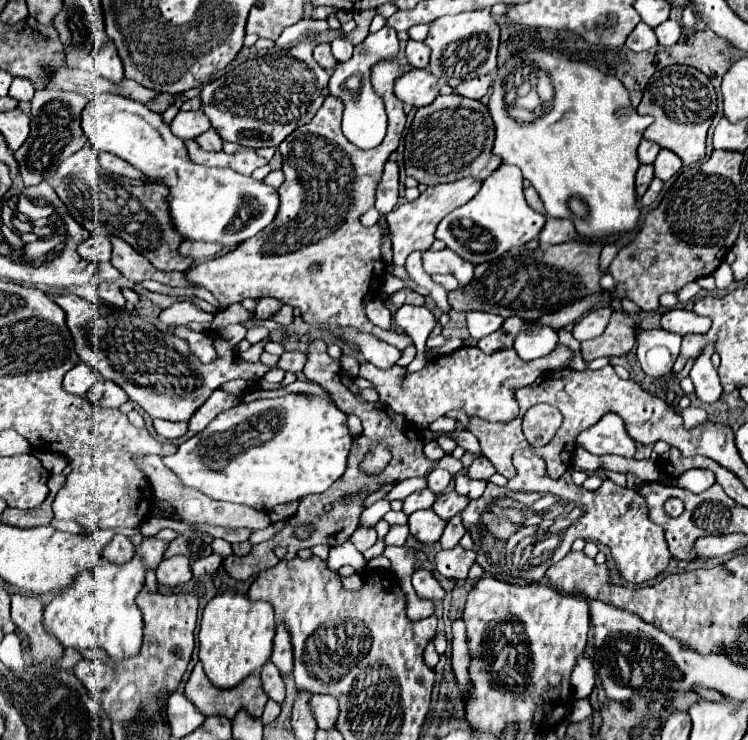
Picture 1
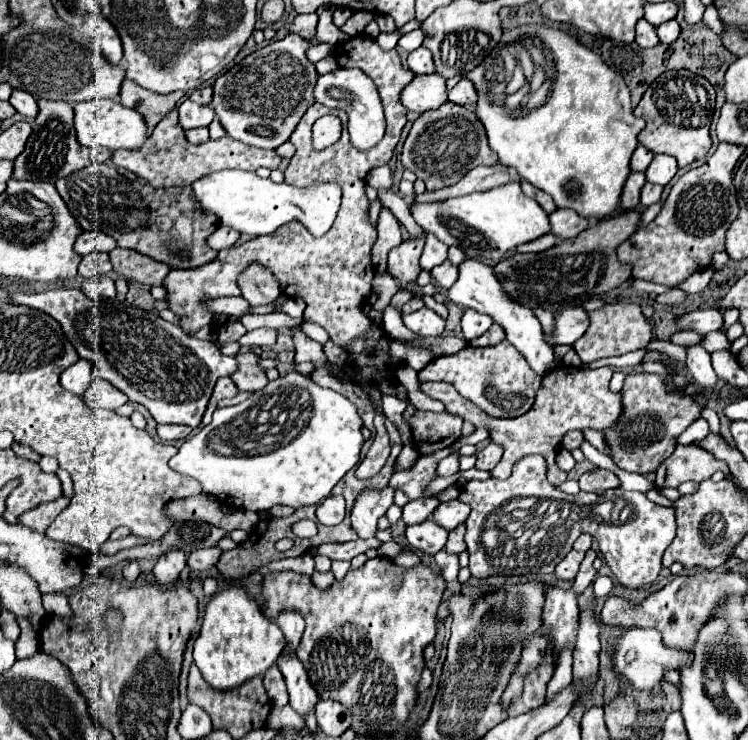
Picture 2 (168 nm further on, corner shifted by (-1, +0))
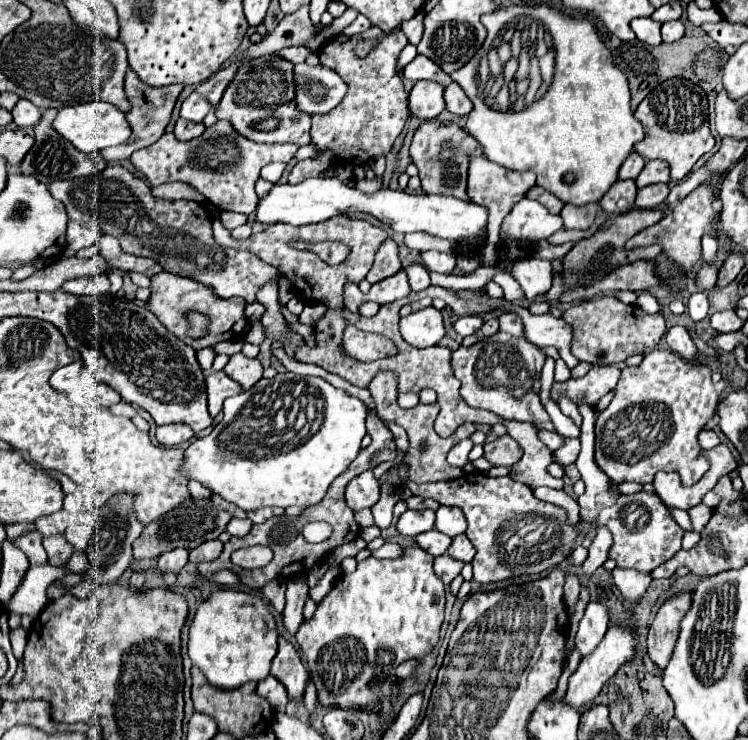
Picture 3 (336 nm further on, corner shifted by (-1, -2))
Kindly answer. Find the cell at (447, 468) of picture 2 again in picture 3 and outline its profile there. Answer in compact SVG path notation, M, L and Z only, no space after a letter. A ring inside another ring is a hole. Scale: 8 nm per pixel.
M464 438L464 440L460 440L450 452L448 452L448 462L452 464L452 466L458 466L458 468L462 468L464 466L464 462L468 460L468 454L470 454L470 450L474 448L474 442L470 440L470 438Z

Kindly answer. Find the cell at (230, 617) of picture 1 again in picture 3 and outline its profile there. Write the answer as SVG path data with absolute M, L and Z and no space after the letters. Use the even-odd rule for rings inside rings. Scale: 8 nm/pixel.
M216 590L208 600L204 600L190 626L190 640L188 640L188 656L190 660L202 670L202 674L208 678L208 682L216 688L236 688L246 682L260 682L270 674L270 662L276 654L276 624L274 616L268 610L268 606L262 602L262 598L236 592L236 590Z

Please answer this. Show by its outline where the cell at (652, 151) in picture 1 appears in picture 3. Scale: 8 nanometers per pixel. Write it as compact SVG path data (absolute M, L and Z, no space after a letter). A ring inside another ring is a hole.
M630 152L630 156L624 160L624 164L618 170L618 180L630 180L630 178L634 180L640 174L642 166L644 166L644 158L638 152Z

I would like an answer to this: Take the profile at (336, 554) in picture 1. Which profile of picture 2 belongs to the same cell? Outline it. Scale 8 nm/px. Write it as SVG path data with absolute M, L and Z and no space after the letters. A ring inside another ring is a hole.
M302 554L298 558L286 558L286 560L280 560L280 562L274 562L274 564L266 564L260 574L266 574L270 570L294 570L294 572L300 572L300 574L308 574L312 576L316 572L316 562L310 554Z

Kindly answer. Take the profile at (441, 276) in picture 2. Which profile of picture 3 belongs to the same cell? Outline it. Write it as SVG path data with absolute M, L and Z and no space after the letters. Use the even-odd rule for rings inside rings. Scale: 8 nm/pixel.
M436 250L422 252L422 260L424 260L424 266L426 266L430 272L448 274L448 272L452 272L452 268L456 266L454 254L444 254L444 252L436 252Z

